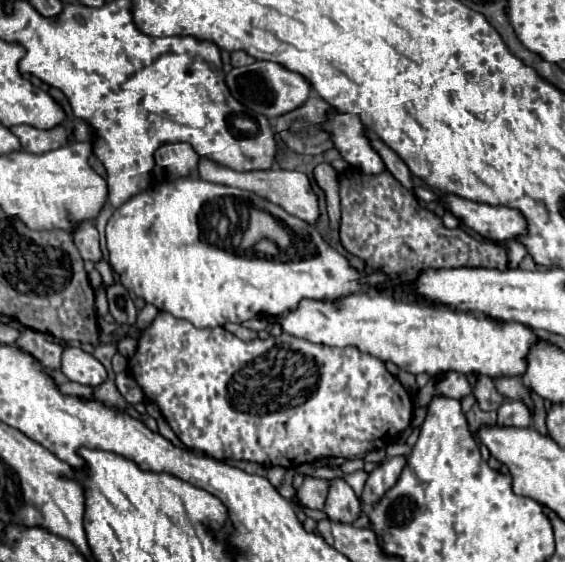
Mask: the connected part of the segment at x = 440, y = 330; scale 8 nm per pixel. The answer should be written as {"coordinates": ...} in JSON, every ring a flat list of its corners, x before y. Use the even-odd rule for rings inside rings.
{"coordinates":[[365,293,351,295,343,301,325,303,325,301,301,301,299,309,279,317,283,331,307,339,319,345,335,345,335,347,357,347,363,353,369,353,381,361,393,361,399,369,409,371,413,375,429,373,439,375,447,371,457,371,463,375,487,375,491,379,499,377,521,377,527,371,527,351,539,343,539,337,525,325,513,321,495,321,491,317,451,311,445,307,433,307,423,303,405,303,395,301,383,293]]}

